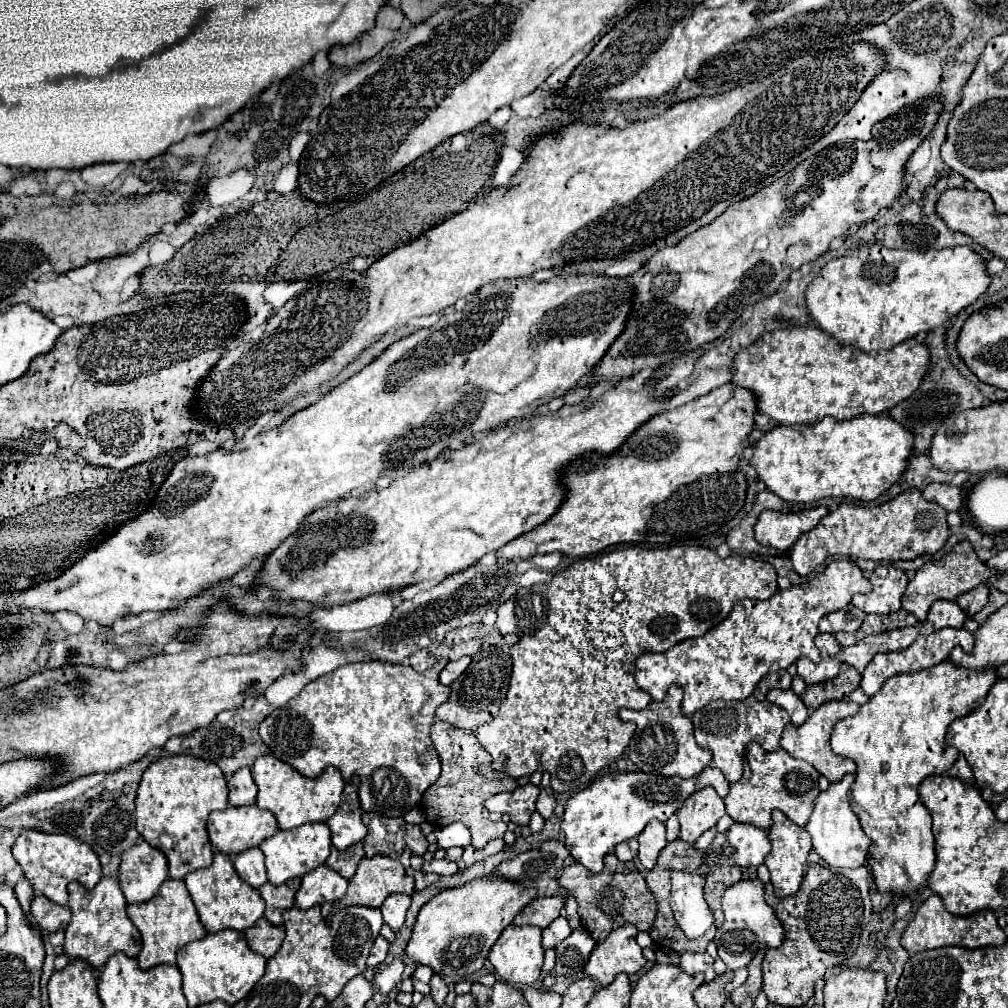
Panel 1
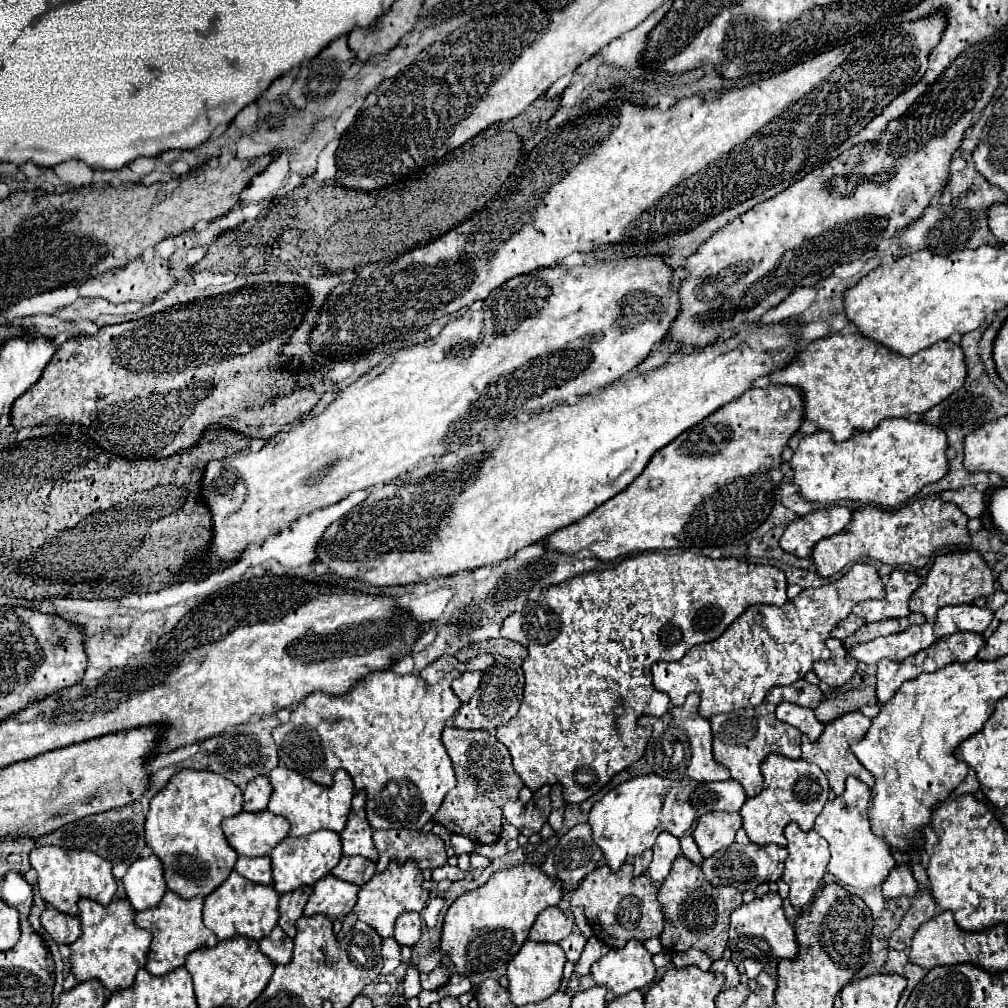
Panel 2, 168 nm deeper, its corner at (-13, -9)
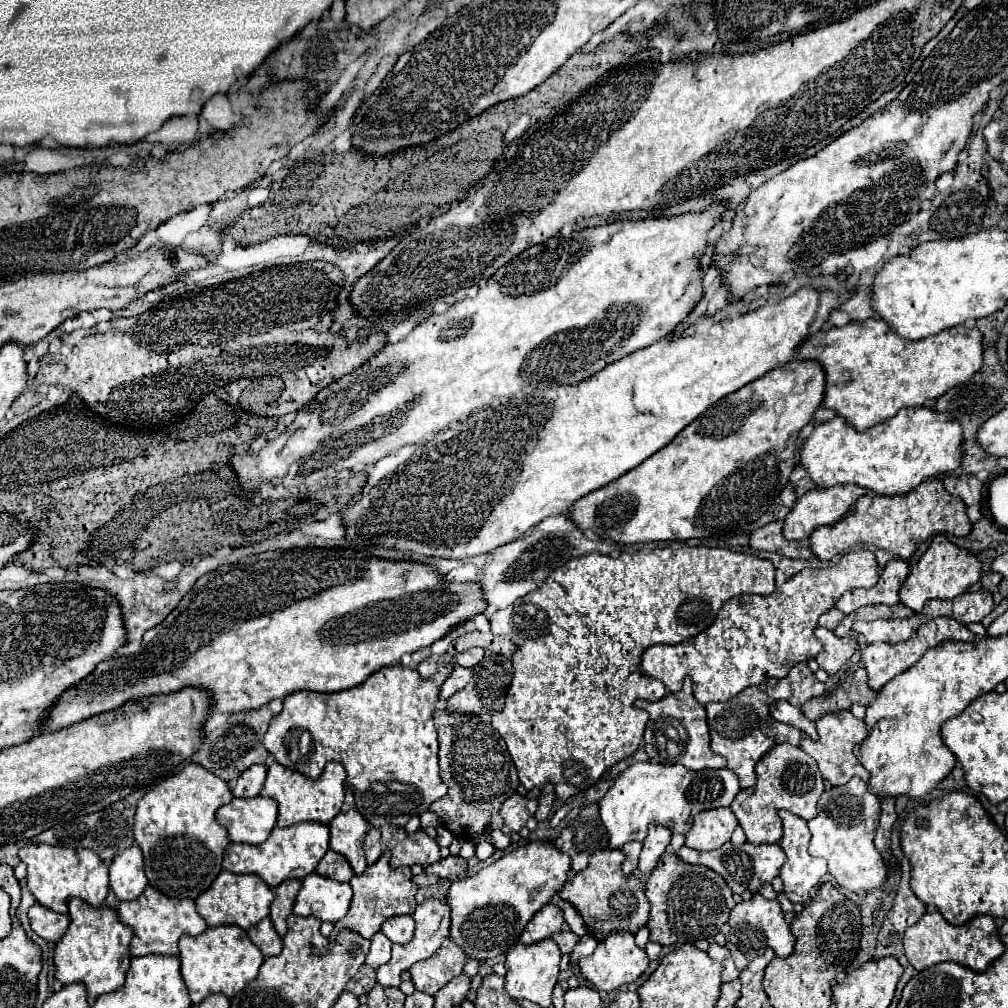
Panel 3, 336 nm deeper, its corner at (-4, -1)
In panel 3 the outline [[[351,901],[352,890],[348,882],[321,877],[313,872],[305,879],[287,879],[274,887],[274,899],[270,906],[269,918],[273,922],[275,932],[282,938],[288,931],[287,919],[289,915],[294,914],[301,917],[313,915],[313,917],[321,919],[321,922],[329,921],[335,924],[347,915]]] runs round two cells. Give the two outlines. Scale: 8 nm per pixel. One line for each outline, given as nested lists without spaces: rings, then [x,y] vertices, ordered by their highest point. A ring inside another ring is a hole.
[[[313,872],[302,879],[301,888],[292,914],[318,917],[321,922],[336,923],[343,919],[352,901],[352,890],[348,882],[321,877]]]
[[[287,879],[274,887],[274,899],[270,906],[271,921],[275,932],[282,937],[287,934],[287,919],[292,915],[295,898],[301,888],[302,880]]]

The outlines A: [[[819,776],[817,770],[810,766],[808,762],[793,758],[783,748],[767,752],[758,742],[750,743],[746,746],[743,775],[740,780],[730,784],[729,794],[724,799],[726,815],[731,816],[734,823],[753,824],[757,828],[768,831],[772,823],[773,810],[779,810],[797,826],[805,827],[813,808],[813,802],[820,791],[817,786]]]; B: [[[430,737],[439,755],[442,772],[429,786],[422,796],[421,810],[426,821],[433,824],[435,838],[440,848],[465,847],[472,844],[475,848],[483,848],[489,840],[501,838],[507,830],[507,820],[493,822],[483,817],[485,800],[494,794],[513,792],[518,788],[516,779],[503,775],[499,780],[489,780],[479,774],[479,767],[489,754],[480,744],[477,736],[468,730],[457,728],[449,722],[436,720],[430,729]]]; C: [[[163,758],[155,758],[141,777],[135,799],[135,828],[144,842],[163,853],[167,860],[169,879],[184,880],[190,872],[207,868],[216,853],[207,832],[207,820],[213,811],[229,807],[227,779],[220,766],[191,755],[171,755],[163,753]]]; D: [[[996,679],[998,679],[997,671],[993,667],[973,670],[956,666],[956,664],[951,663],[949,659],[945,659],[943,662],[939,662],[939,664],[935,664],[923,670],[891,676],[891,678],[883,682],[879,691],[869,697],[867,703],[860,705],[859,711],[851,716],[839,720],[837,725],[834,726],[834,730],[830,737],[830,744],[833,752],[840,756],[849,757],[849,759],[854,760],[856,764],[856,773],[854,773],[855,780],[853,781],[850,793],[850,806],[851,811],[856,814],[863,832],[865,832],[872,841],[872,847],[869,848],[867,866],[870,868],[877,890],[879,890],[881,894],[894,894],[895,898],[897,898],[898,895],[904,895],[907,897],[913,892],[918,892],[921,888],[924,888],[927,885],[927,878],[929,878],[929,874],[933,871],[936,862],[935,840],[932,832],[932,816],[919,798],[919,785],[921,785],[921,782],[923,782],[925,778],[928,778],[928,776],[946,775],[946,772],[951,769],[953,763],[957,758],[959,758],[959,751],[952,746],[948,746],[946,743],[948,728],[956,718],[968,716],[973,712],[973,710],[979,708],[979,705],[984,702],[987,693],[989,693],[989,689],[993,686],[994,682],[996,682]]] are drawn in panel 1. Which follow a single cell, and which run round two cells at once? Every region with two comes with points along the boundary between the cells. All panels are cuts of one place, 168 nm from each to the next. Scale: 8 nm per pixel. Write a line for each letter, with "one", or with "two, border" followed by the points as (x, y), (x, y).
A: one
B: two, border (435, 829), (453, 821), (461, 822), (468, 830), (472, 843)
C: one
D: one

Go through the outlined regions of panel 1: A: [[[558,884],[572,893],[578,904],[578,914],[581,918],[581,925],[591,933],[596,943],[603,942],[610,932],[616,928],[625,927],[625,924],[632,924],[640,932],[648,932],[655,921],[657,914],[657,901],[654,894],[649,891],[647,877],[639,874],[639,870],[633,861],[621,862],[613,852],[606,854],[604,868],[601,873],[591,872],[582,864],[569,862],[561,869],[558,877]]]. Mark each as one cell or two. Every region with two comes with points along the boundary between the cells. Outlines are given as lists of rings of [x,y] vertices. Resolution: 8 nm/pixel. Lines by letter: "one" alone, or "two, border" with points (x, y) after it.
A: one

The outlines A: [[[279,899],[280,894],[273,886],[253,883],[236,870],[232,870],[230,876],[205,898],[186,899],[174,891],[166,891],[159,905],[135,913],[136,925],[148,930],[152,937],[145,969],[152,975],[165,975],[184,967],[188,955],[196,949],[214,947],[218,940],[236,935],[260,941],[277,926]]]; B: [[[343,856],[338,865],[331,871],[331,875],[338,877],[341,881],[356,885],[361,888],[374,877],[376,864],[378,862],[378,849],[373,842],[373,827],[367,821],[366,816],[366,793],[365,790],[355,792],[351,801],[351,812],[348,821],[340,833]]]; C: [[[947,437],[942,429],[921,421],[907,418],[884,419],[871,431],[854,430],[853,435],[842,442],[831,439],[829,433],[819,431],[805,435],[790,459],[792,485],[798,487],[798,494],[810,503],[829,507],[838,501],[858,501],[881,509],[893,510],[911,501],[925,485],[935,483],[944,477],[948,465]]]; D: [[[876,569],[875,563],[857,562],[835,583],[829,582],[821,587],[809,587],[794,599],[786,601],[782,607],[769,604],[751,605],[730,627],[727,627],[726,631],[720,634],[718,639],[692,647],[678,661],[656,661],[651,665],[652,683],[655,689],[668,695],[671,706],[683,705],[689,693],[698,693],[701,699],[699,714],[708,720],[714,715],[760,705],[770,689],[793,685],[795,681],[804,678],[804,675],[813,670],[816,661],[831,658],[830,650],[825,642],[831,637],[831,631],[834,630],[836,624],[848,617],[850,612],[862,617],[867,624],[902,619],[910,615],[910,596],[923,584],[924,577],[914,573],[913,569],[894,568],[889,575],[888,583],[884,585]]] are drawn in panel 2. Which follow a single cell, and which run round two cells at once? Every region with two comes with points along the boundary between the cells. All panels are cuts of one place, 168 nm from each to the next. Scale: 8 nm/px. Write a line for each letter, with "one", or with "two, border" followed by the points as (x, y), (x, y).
A: two, border (204, 898), (202, 922), (219, 939)
B: two, border (343, 855), (361, 855), (376, 862)
C: one
D: two, border (885, 585), (884, 596), (878, 599), (861, 600), (851, 609), (852, 611)

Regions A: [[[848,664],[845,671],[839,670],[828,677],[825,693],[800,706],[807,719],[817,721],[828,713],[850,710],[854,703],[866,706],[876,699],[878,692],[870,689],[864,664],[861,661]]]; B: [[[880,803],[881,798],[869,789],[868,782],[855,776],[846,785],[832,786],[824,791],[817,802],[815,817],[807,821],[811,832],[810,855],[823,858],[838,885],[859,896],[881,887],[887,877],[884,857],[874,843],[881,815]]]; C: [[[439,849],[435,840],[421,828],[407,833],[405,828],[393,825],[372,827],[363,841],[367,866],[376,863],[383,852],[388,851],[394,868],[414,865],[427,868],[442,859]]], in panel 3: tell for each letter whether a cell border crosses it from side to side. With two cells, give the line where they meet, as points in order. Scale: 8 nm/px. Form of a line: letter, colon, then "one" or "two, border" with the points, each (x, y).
A: one
B: one
C: one

